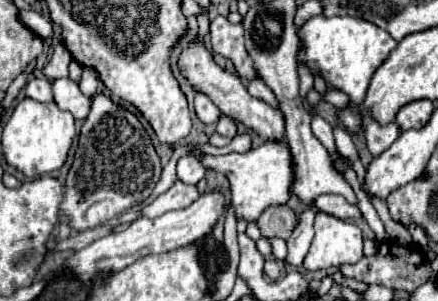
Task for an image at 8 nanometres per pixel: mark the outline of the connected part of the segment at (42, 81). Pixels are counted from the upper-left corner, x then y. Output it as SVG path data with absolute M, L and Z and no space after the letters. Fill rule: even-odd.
M44 76L30 78L30 82L24 88L24 94L36 102L50 102L52 100L52 84Z

